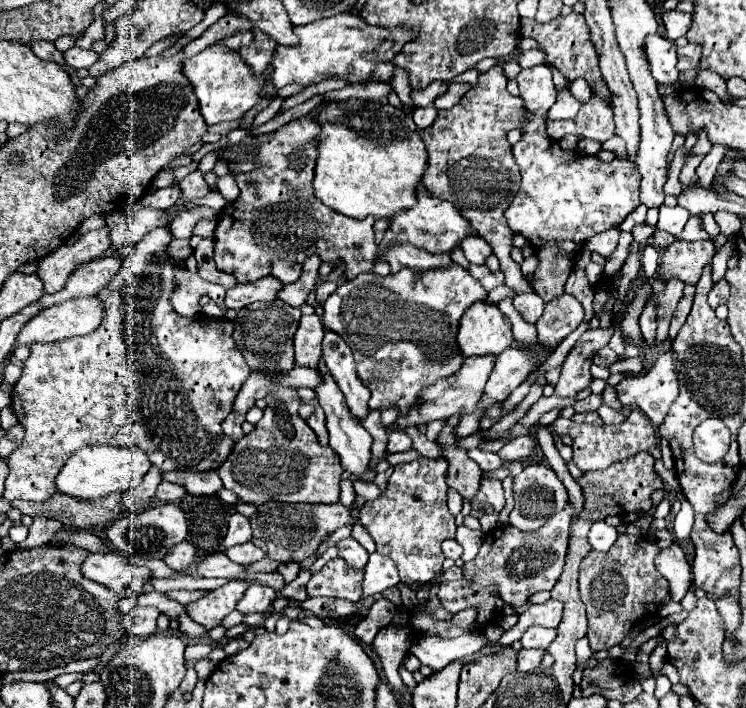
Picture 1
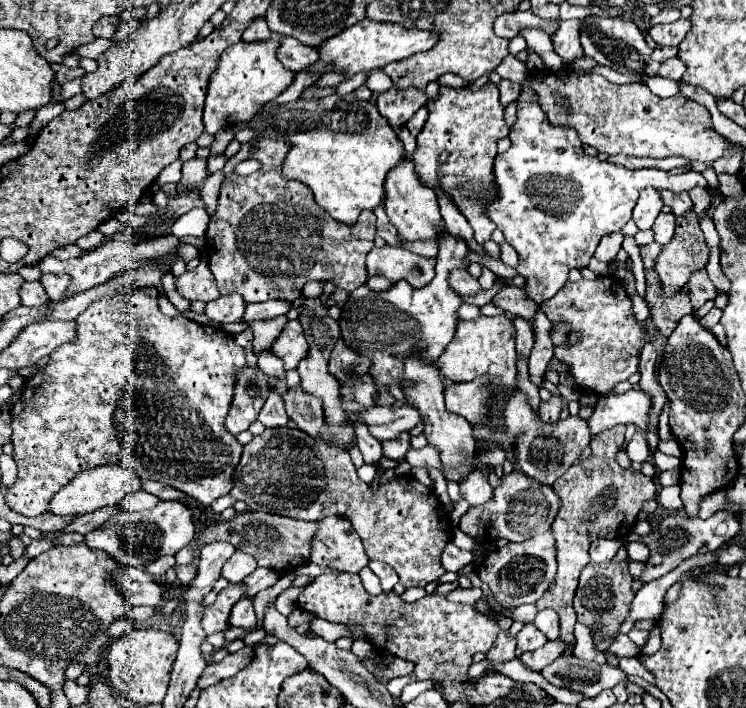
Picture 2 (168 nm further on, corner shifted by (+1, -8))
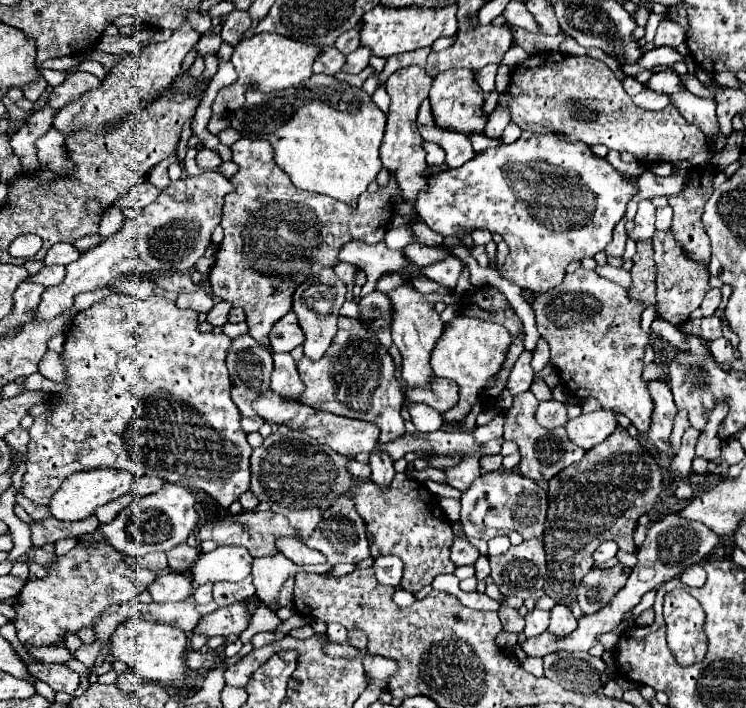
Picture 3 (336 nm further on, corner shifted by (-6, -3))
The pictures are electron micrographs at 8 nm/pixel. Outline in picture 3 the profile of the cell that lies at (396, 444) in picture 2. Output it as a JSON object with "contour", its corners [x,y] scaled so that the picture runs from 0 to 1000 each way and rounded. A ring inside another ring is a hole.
{"contour":[[[456,448],[453,470],[437,501],[429,510],[405,504],[397,516],[405,538],[410,541],[410,552],[402,561],[405,569],[475,592],[485,592],[485,581],[501,581],[501,597],[509,603],[509,626],[523,626],[544,612],[542,592],[536,586],[542,555],[539,544],[528,532],[528,510],[509,487],[504,470],[488,465],[483,451]]]}

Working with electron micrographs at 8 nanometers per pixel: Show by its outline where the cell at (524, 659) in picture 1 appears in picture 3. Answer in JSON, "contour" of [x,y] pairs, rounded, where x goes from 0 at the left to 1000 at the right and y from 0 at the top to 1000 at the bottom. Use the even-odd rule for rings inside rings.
{"contour":[[[909,725],[893,727],[890,733],[879,736],[869,747],[863,767],[855,773],[855,798],[847,804],[842,823],[836,826],[836,832],[831,838],[826,838],[826,843],[818,849],[818,855],[812,855],[807,863],[802,863],[796,869],[783,869],[775,877],[775,886],[772,886],[772,891],[767,891],[767,897],[745,900],[740,894],[727,894],[724,900],[705,903],[700,917],[710,928],[729,928],[729,925],[737,925],[745,919],[764,919],[764,922],[791,919],[802,908],[804,897],[826,888],[834,880],[834,874],[850,860],[850,855],[858,852],[863,838],[882,832],[893,821],[912,815],[917,809],[917,804],[936,798],[946,784],[952,784],[957,778],[957,773],[962,773],[962,767],[965,767],[965,756],[960,756],[957,750],[949,750],[949,744],[944,744],[944,739],[922,739],[920,733],[912,733]]]}

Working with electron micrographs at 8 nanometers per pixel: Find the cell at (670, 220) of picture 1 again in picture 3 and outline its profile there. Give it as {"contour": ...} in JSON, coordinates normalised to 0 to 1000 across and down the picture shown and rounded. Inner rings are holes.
{"contour":[[[887,292],[879,298],[879,323],[882,326],[895,326],[901,318],[901,295],[898,292]]]}

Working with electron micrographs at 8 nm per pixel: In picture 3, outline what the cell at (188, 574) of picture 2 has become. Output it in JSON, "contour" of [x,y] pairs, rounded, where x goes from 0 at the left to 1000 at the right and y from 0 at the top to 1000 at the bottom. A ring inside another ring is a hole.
{"contour":[[[244,767],[233,775],[228,775],[223,784],[225,784],[228,804],[244,812],[244,809],[252,809],[257,804],[257,795],[263,795],[263,790],[268,787],[268,778],[263,773],[255,773],[255,770]]]}

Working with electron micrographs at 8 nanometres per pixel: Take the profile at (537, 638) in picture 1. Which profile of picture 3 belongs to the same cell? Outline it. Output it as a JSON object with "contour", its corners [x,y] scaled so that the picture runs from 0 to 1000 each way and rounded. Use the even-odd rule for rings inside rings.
{"contour":[[[716,860],[713,866],[705,869],[705,888],[702,888],[705,900],[727,897],[732,888],[735,888],[735,863]]]}

